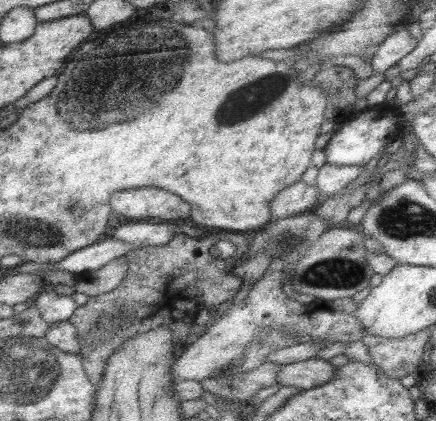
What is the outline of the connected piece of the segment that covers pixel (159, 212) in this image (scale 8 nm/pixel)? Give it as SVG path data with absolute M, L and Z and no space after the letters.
M142 187L120 190L109 196L109 205L116 214L131 221L144 221L144 218L160 220L182 218L188 220L190 205L171 192L160 187Z

